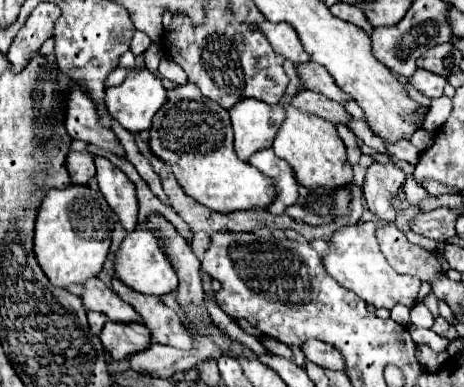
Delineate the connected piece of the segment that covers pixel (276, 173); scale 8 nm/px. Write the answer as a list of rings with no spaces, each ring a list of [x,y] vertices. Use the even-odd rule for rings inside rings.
[[[272,149],[258,151],[256,155],[252,155],[248,159],[248,163],[254,165],[266,177],[270,177],[276,187],[276,199],[270,207],[266,207],[268,213],[282,215],[286,211],[286,207],[290,207],[298,201],[298,183],[296,183],[294,171],[290,169],[290,165],[286,161],[278,159]]]

